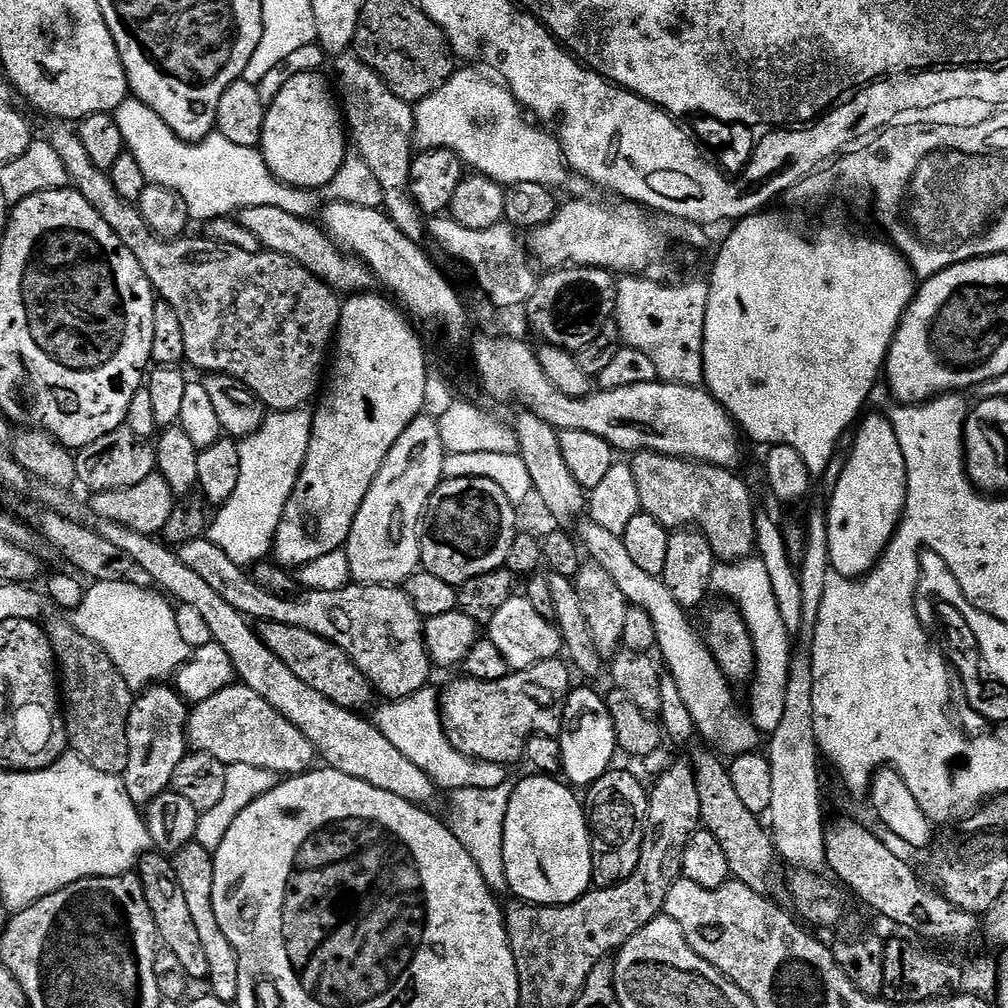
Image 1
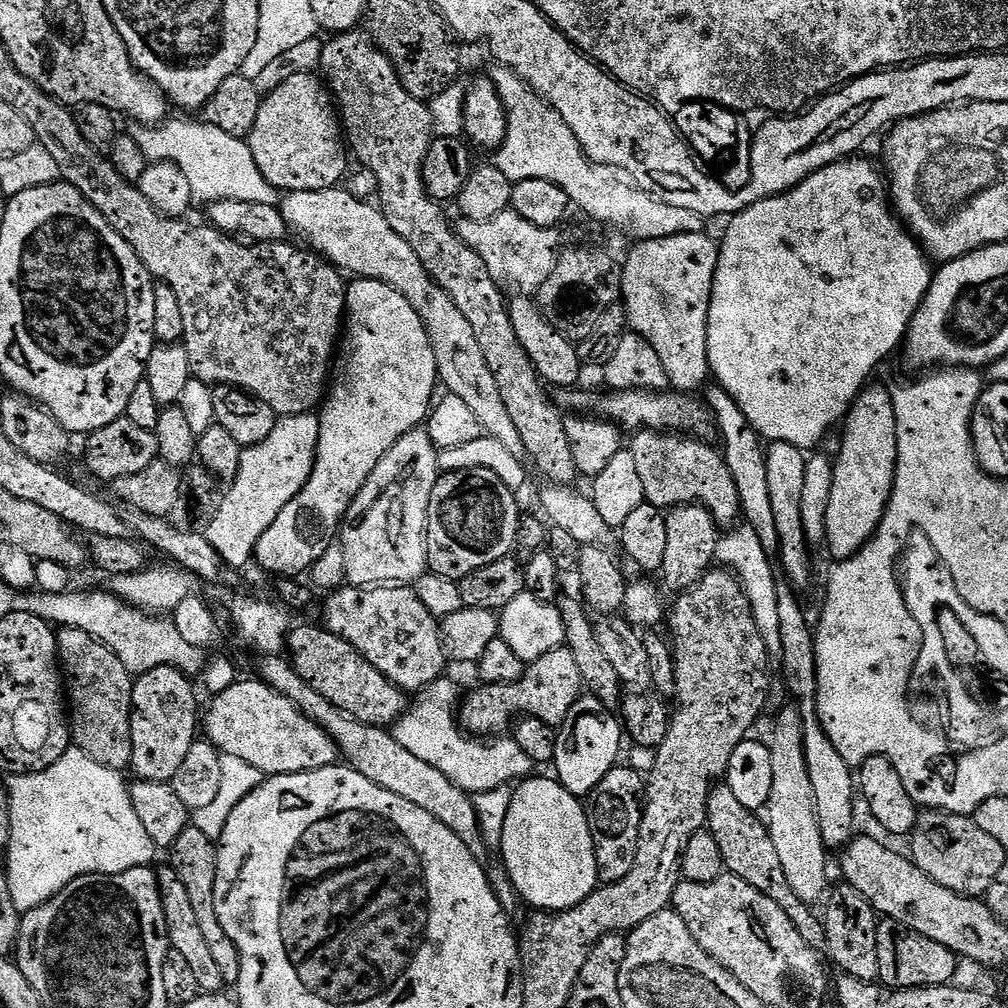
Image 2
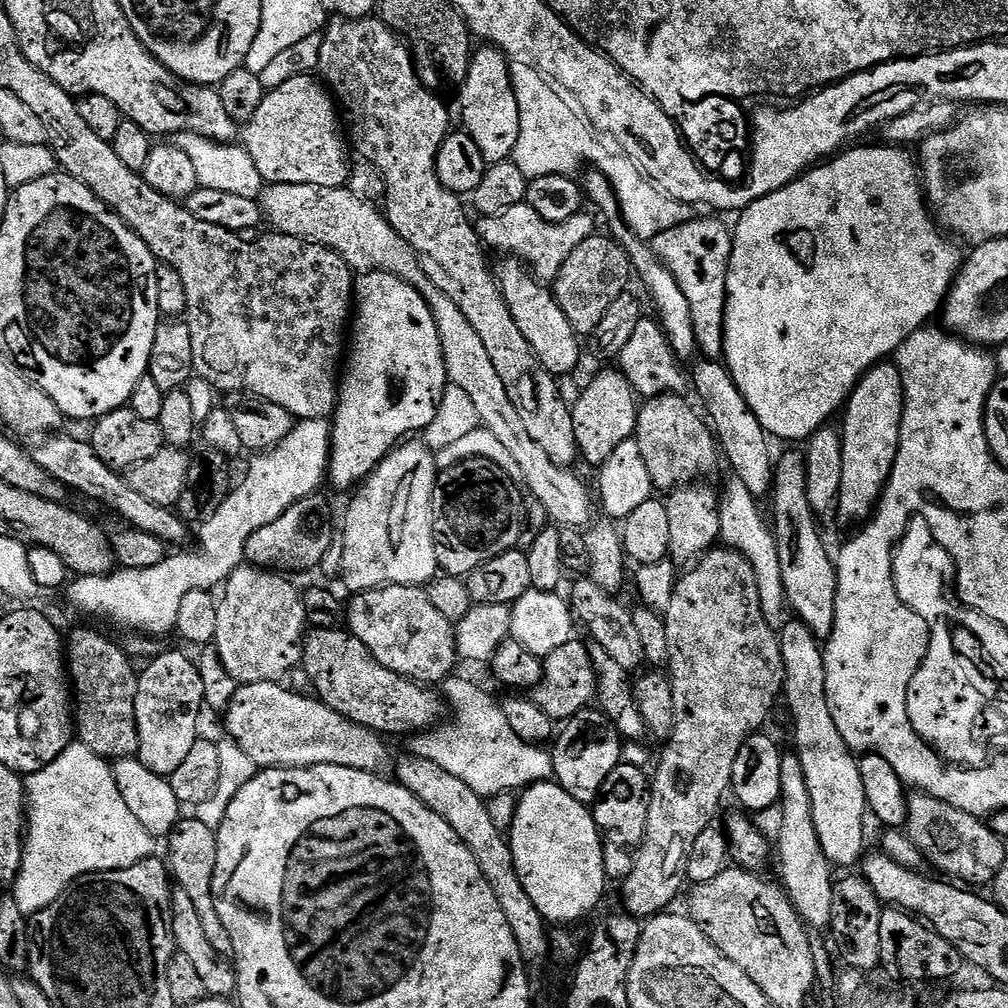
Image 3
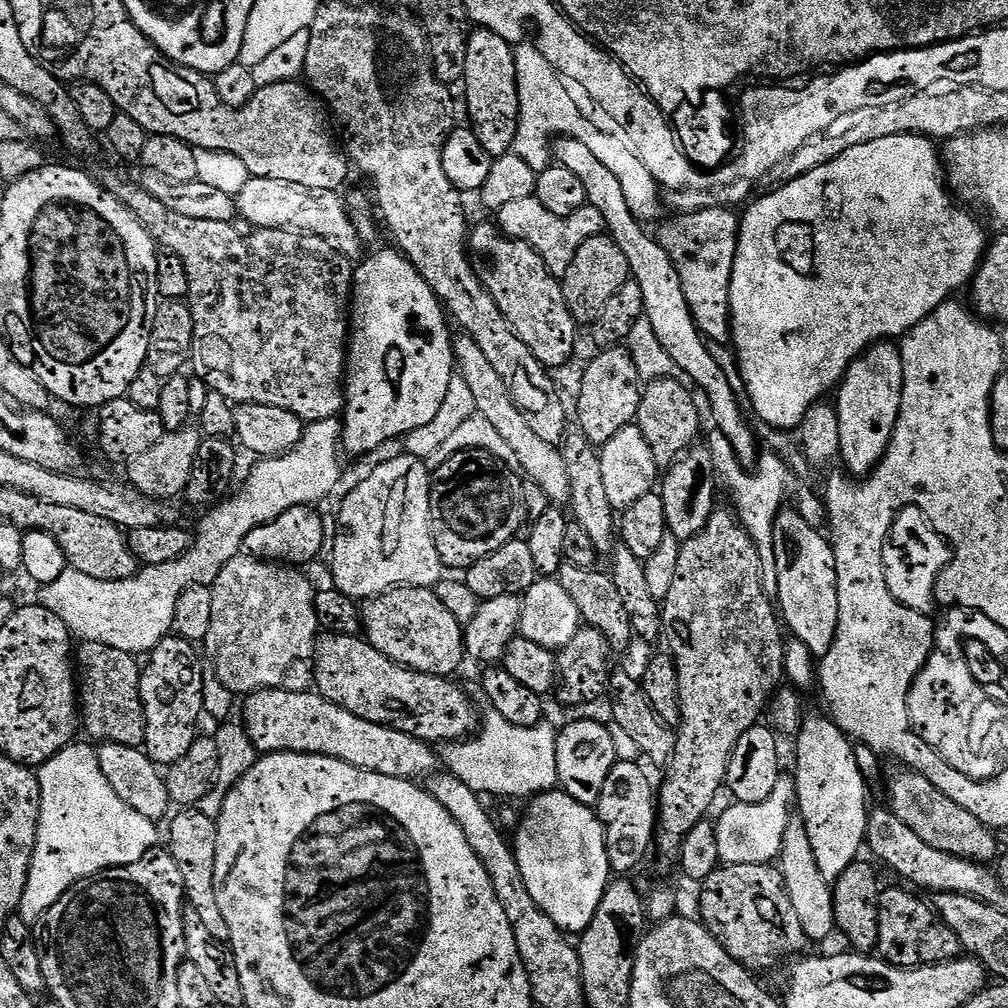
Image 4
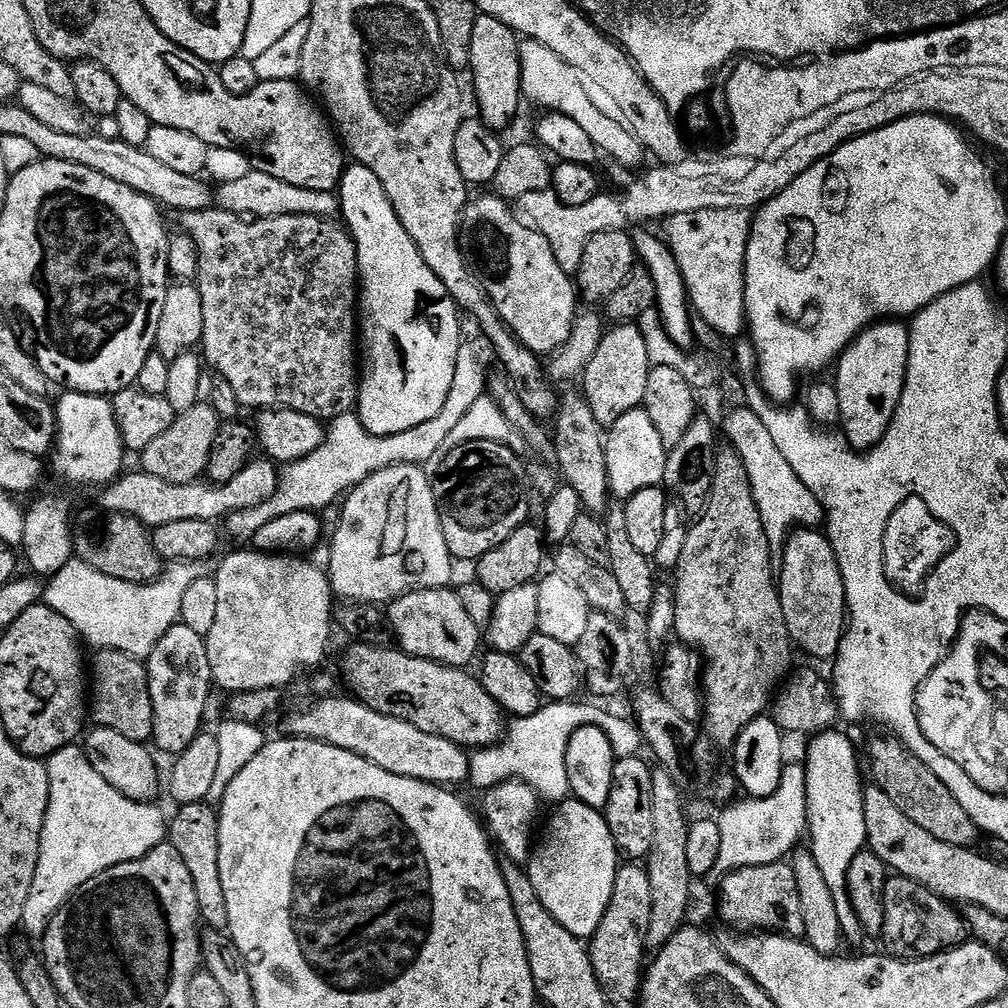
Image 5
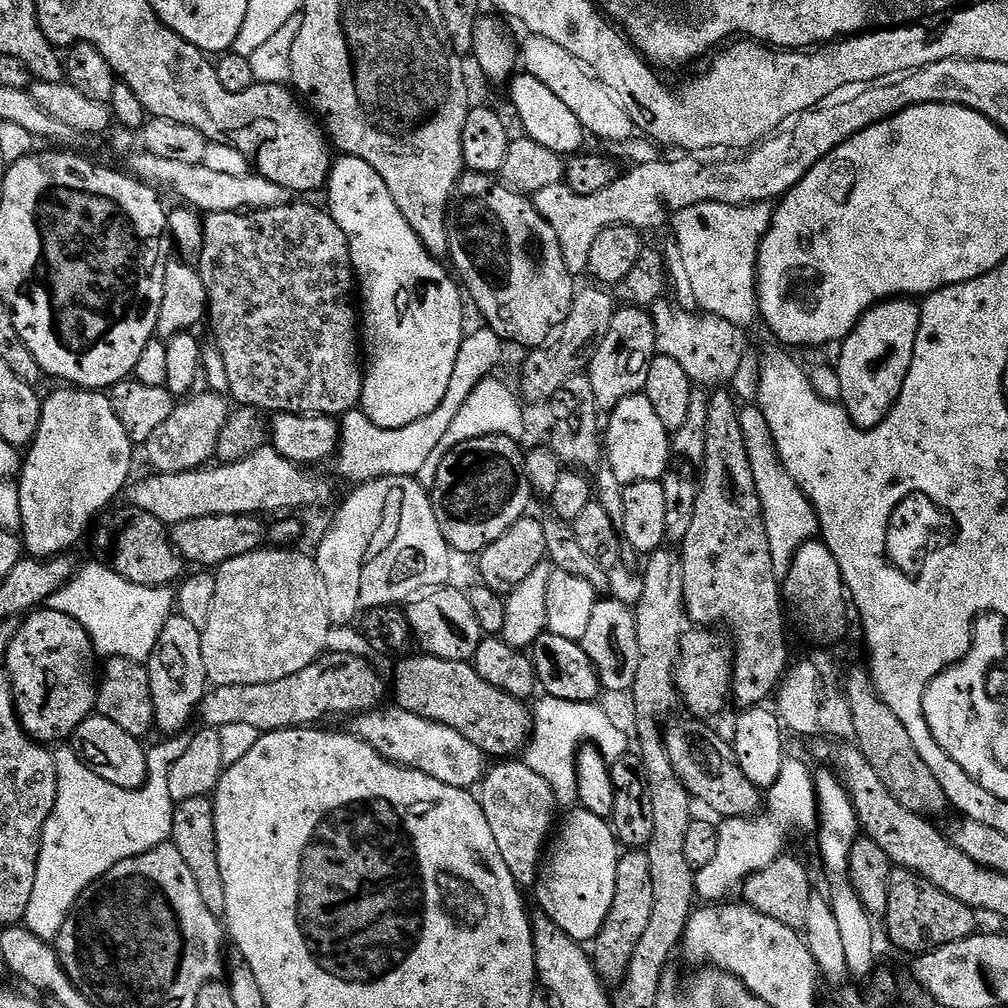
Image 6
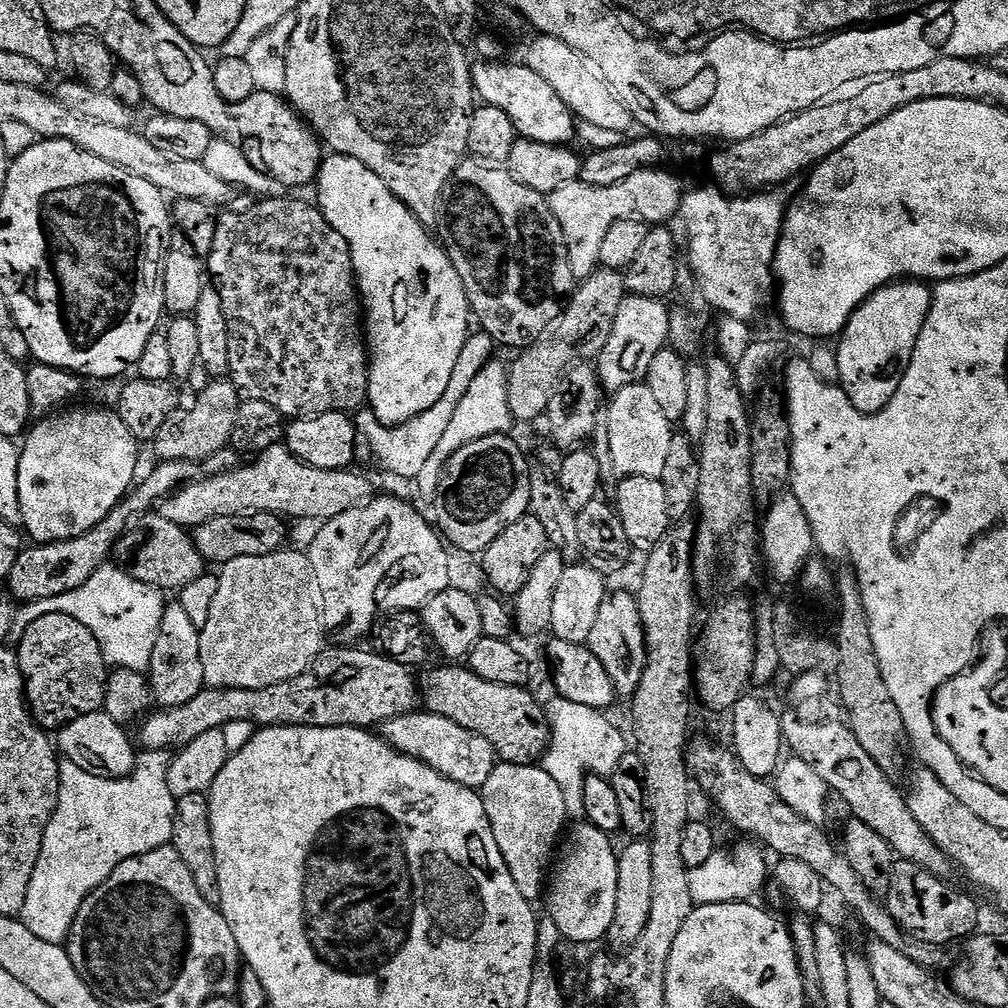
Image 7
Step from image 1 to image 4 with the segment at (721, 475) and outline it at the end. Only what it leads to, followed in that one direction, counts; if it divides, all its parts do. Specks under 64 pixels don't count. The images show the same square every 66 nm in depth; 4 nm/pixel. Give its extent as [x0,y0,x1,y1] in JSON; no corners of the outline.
[635,379,700,466]

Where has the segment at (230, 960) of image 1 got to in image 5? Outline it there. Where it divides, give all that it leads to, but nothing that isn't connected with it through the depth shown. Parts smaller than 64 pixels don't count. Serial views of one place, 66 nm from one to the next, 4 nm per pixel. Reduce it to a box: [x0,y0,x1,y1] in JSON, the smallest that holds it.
[167,803,228,930]

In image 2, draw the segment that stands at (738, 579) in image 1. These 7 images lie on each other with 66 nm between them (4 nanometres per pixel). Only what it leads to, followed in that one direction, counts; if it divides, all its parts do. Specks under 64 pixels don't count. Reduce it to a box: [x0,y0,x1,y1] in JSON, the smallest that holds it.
[715,526,780,654]

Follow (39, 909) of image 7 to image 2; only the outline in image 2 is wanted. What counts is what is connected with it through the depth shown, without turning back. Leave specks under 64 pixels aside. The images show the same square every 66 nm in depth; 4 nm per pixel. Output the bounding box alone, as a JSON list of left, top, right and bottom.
[6,747,158,914]

